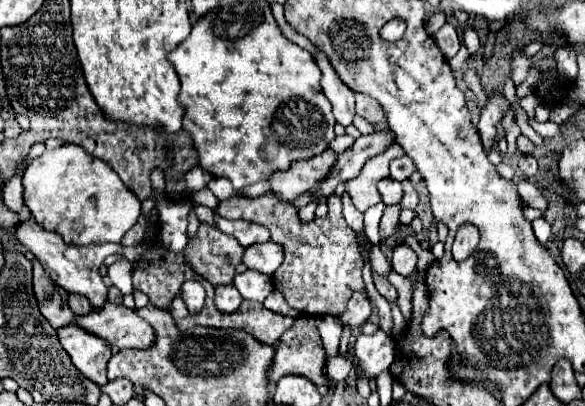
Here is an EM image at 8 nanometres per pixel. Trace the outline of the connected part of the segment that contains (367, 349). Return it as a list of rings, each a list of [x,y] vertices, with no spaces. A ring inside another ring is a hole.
[[[378,328],[372,336],[358,336],[354,346],[356,360],[368,378],[378,376],[394,362],[394,348],[396,340],[382,328]]]

